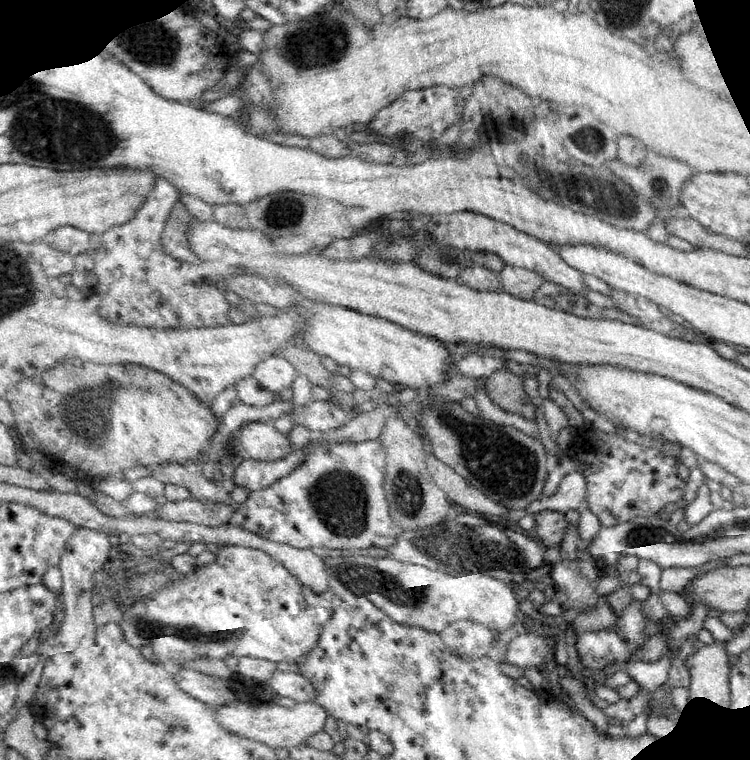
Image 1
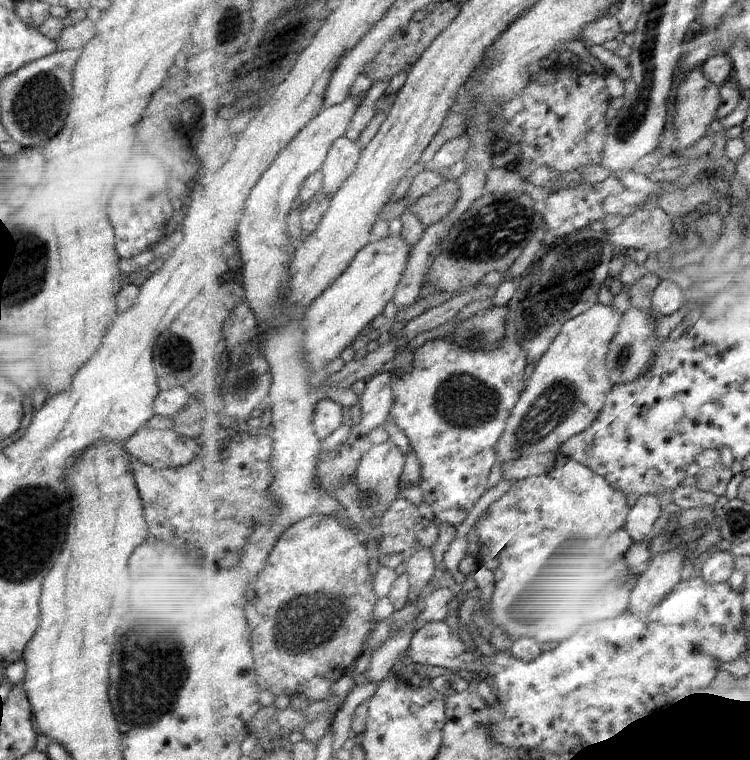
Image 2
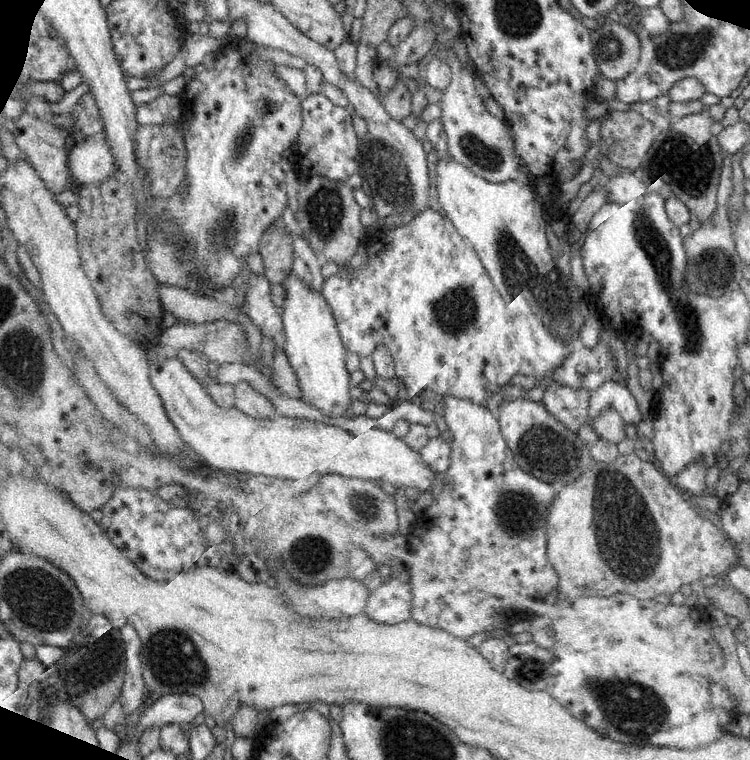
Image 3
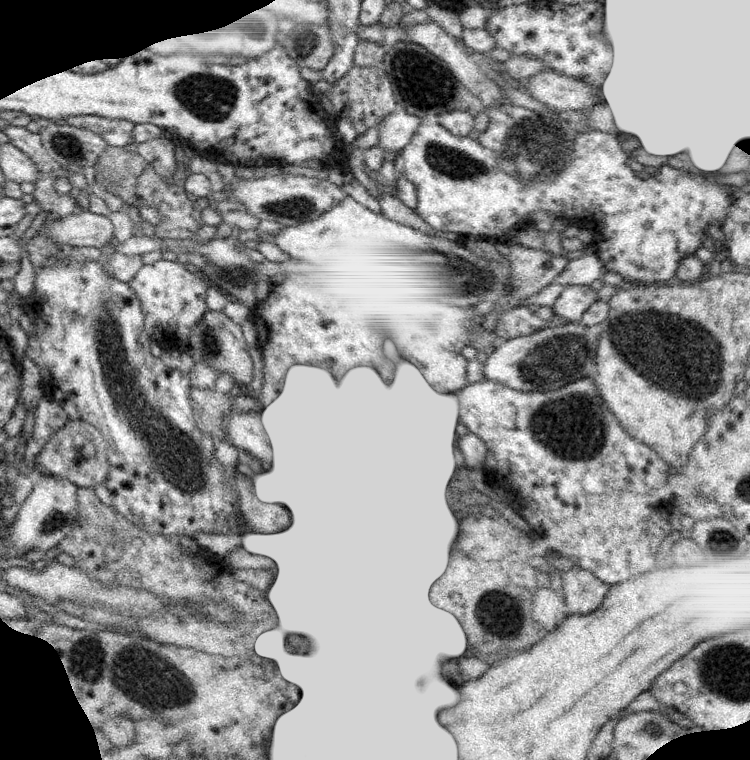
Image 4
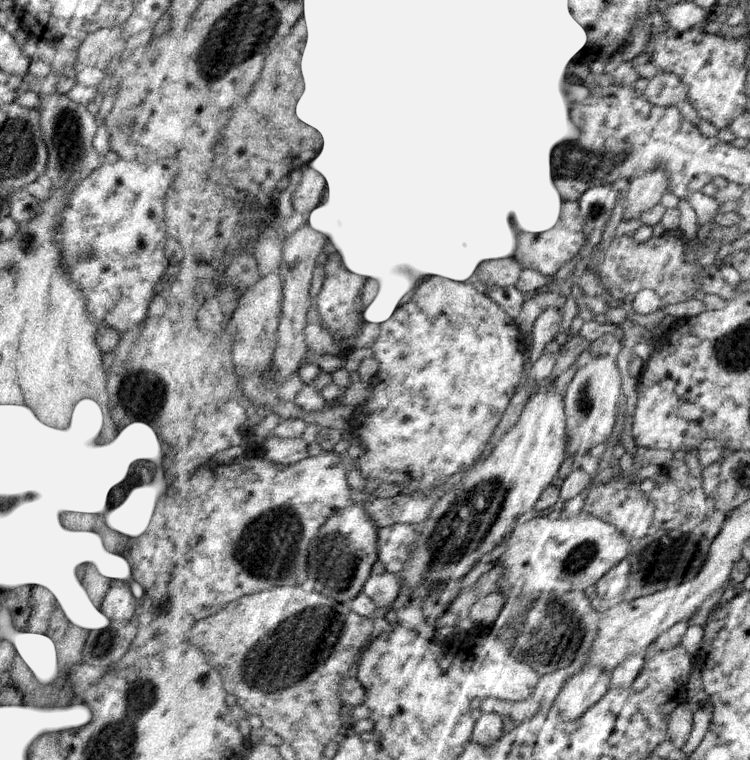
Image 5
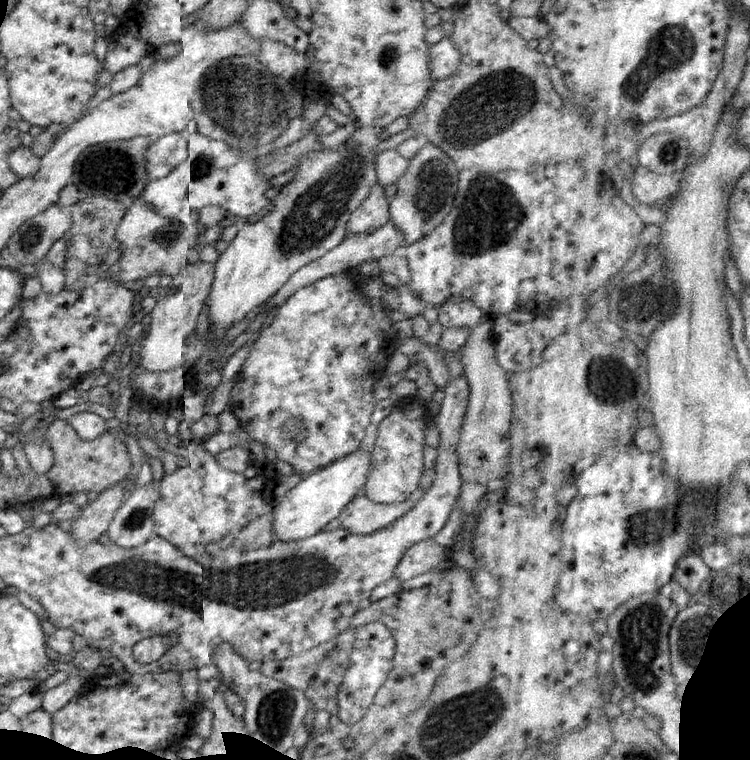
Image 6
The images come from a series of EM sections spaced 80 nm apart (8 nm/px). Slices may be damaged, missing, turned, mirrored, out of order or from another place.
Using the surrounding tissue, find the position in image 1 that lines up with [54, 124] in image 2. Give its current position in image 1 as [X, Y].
[462, 10]

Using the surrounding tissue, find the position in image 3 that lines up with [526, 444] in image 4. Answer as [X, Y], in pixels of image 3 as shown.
[478, 492]

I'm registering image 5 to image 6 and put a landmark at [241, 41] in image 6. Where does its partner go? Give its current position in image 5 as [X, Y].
[550, 685]

